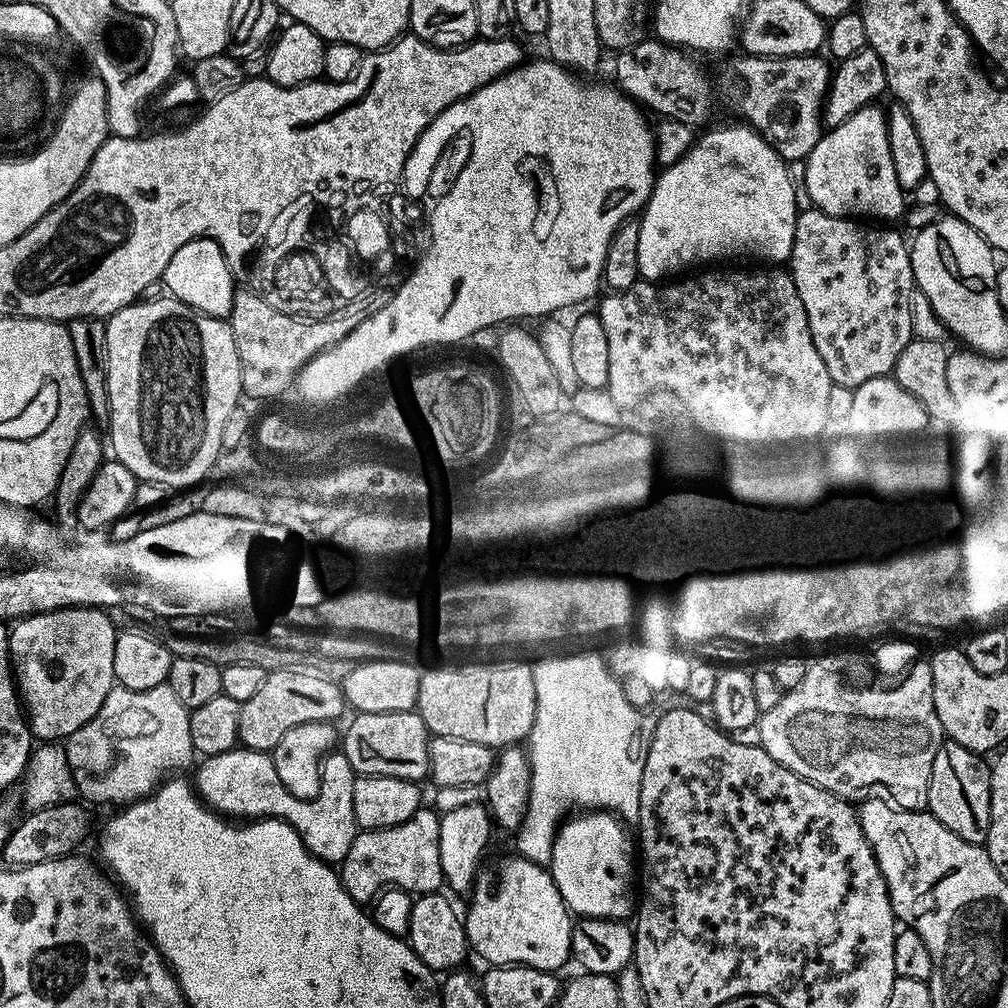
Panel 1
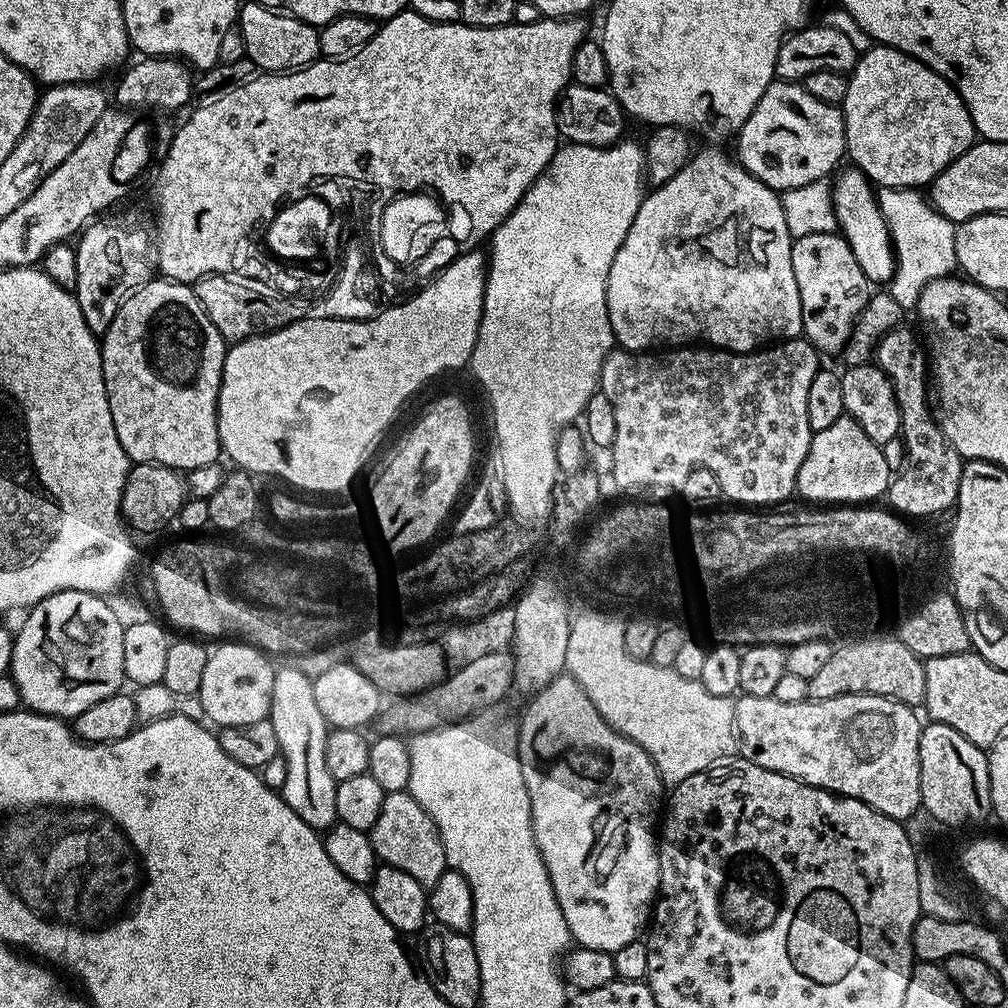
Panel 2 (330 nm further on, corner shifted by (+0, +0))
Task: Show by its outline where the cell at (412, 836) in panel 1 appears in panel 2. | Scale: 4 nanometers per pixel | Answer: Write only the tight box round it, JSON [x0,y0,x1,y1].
[370,790,448,890]

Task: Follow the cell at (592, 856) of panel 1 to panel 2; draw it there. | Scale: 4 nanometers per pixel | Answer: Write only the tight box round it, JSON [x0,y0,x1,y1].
[516,675,662,953]

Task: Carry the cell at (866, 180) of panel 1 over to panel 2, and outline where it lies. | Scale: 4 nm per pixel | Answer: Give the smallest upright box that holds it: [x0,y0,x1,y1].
[831,166,896,285]

